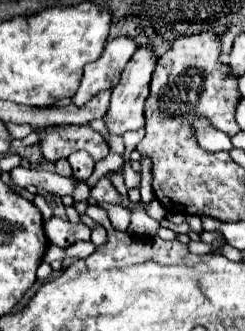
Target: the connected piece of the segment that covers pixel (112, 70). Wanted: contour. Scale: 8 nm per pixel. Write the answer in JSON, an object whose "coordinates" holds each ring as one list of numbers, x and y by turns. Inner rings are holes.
{"coordinates":[[115,38,115,40,107,42,103,54,95,62,89,62,83,68,85,74,83,74,81,84,75,92,75,96,71,98,71,102,75,106,81,106,87,100,91,100,91,96,95,96,99,90,113,88,115,82,119,82,119,78,125,70,125,64,131,60,135,50,137,50,137,46,131,38]]}

